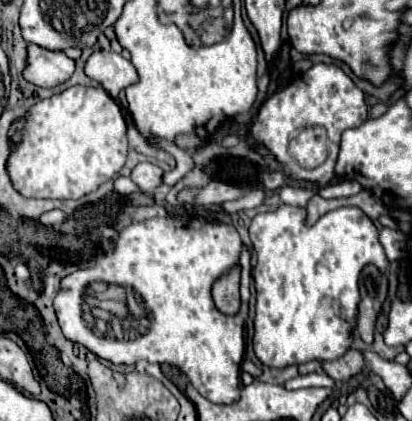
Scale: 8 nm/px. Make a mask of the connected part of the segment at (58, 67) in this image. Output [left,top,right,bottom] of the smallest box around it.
[22,44,74,88]

